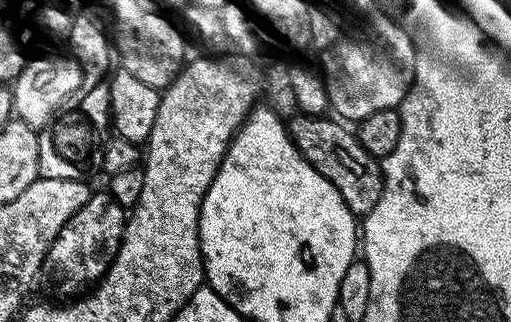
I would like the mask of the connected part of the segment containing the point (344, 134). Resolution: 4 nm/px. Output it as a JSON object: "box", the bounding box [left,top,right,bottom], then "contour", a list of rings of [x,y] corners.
{"box":[287,114,385,218],"contour":[[[293,114],[287,120],[289,137],[293,139],[293,145],[297,147],[299,154],[303,154],[305,161],[315,166],[315,170],[319,170],[319,174],[323,174],[323,178],[327,178],[327,182],[331,182],[335,190],[339,190],[343,202],[347,202],[353,215],[364,218],[383,194],[385,180],[381,177],[380,163],[374,156],[367,154],[367,150],[363,150],[356,135],[350,129],[348,132],[344,123],[329,119],[325,116]]]}

